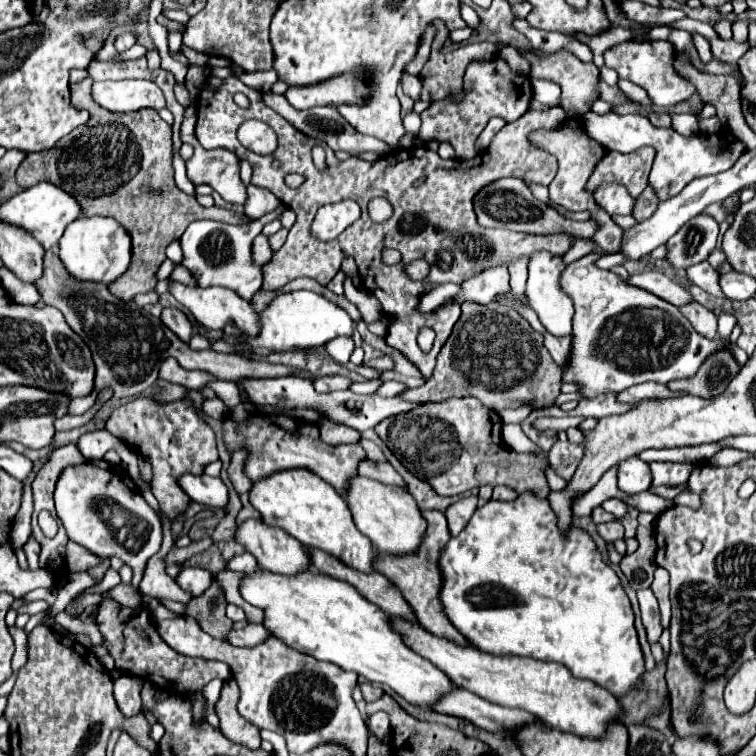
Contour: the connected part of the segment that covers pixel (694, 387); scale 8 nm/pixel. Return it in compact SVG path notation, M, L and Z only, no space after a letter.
M717 352L705 360L693 380L673 380L667 386L671 392L685 392L709 400L721 394L737 372L739 364L733 360L733 356L727 352Z

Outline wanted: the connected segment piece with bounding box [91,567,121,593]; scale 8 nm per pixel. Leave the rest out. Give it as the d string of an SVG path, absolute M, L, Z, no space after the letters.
M110 567L105 573L103 580L97 586L95 585L91 588L91 593L103 593L120 583L119 573Z

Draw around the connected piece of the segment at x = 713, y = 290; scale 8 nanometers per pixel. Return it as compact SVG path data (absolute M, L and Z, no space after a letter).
M701 262L701 264L695 264L693 268L687 268L687 276L689 276L689 280L693 284L703 288L711 296L725 298L721 286L719 286L719 274L717 274L717 270L709 262Z

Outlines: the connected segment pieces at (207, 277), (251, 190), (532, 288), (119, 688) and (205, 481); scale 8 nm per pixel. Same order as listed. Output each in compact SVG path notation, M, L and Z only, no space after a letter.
M261 218L247 224L247 226L231 226L225 224L225 228L187 228L181 236L181 248L183 248L183 266L191 270L191 274L197 278L199 286L225 286L235 290L245 300L251 300L251 296L261 288L261 266L255 266L249 256L249 246L253 238L263 230Z
M247 186L247 200L244 204L246 215L255 213L268 213L279 206L280 200L271 192L257 188L257 186Z
M537 252L529 260L529 280L527 280L527 298L529 306L539 316L539 322L545 326L545 330L551 336L571 336L573 332L573 302L569 296L559 288L559 276L565 264L561 262L561 256L553 256L549 252Z
M123 674L121 678L115 680L113 694L125 718L135 716L141 710L141 684L143 684L141 678L129 676L129 674Z
M185 474L179 478L179 484L193 502L199 502L203 506L225 508L229 502L227 486L223 484L221 478L211 478L207 474L201 474L201 476Z

